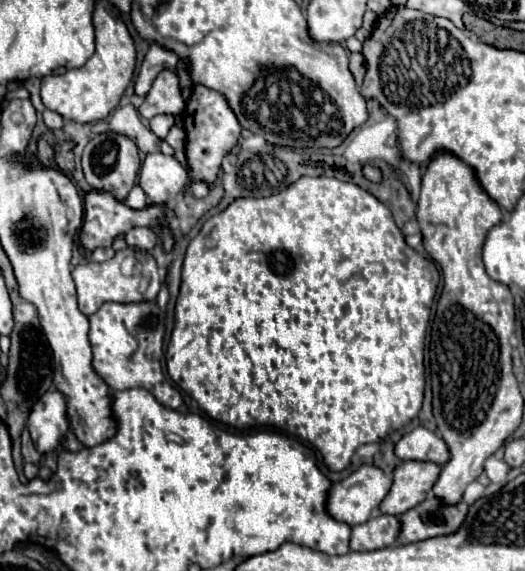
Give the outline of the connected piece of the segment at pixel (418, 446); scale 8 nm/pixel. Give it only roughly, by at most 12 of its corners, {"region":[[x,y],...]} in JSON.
{"region":[[426,427],[402,435],[402,461],[448,461],[446,443]]}

